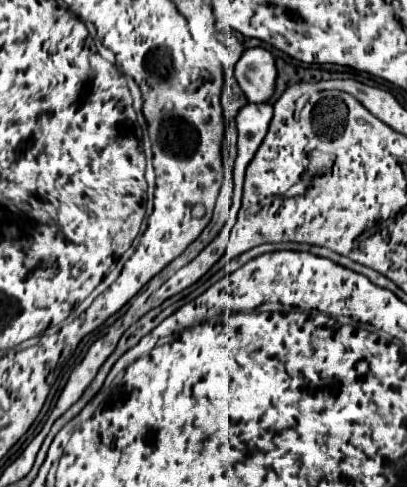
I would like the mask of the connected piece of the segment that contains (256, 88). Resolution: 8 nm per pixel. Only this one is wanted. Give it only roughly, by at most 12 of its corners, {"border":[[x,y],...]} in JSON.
{"border":[[246,49],[236,81],[248,103],[268,103],[276,87],[274,57]]}

